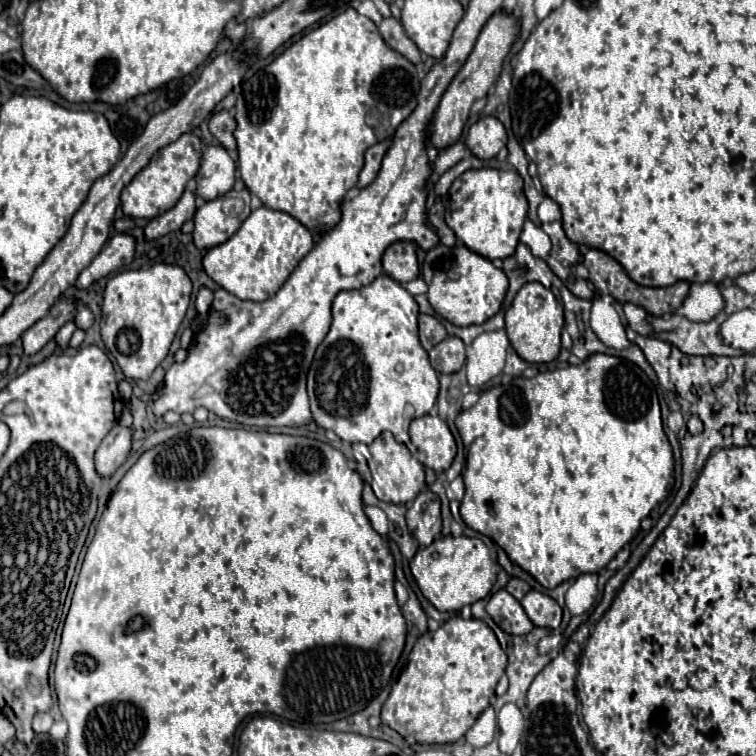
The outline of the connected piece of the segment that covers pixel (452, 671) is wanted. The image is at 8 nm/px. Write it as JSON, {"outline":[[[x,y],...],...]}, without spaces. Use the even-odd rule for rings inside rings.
{"outline":[[[452,617],[436,631],[418,637],[406,669],[382,707],[382,721],[400,735],[412,735],[418,743],[454,743],[466,735],[476,717],[490,705],[504,669],[506,653],[488,625],[480,619]]]}

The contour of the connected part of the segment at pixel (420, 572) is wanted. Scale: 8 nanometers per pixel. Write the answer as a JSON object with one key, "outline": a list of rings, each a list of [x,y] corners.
{"outline":[[[464,535],[438,537],[436,541],[432,541],[432,545],[418,549],[414,559],[410,561],[410,569],[422,595],[438,611],[460,611],[462,607],[484,599],[496,581],[494,563],[484,541]]]}

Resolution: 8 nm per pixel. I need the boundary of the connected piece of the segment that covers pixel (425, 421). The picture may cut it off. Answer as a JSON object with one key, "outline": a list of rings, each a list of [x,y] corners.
{"outline":[[[428,413],[424,417],[414,419],[410,423],[410,439],[418,451],[414,456],[424,467],[430,467],[436,473],[442,473],[442,471],[446,471],[452,465],[454,455],[456,455],[456,441],[454,441],[446,421],[440,419],[436,413]]]}

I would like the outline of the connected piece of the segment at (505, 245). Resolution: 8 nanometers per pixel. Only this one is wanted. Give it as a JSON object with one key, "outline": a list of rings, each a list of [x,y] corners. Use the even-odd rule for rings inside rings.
{"outline":[[[472,169],[452,183],[450,203],[446,207],[446,225],[470,251],[494,261],[506,259],[516,251],[526,213],[528,201],[522,189],[522,177],[516,171]]]}

